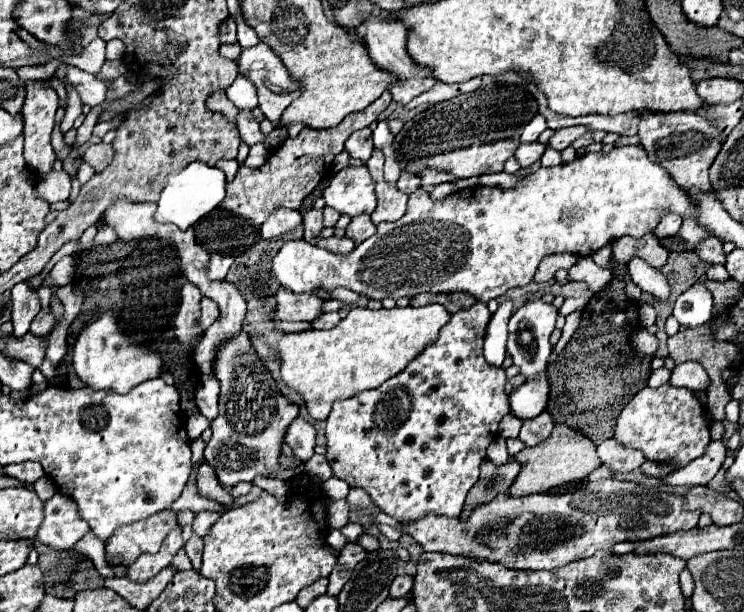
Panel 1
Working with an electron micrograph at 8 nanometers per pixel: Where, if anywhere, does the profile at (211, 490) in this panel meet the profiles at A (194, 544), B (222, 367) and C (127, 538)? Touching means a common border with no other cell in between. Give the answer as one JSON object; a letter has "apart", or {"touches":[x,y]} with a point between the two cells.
{"A":"apart","B":{"touches":[215,474]},"C":"apart"}

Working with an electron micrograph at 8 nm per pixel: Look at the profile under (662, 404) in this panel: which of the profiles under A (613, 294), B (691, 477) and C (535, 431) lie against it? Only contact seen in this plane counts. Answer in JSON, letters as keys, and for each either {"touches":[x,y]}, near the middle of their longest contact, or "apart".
{"A":{"touches":[624,406]},"B":{"touches":[696,458]},"C":"apart"}

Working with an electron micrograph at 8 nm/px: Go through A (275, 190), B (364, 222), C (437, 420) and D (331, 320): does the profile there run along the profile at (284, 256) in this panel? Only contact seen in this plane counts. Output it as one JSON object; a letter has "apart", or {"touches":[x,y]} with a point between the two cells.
{"A":"apart","B":{"touches":[369,237]},"C":{"touches":[484,301]},"D":"apart"}

